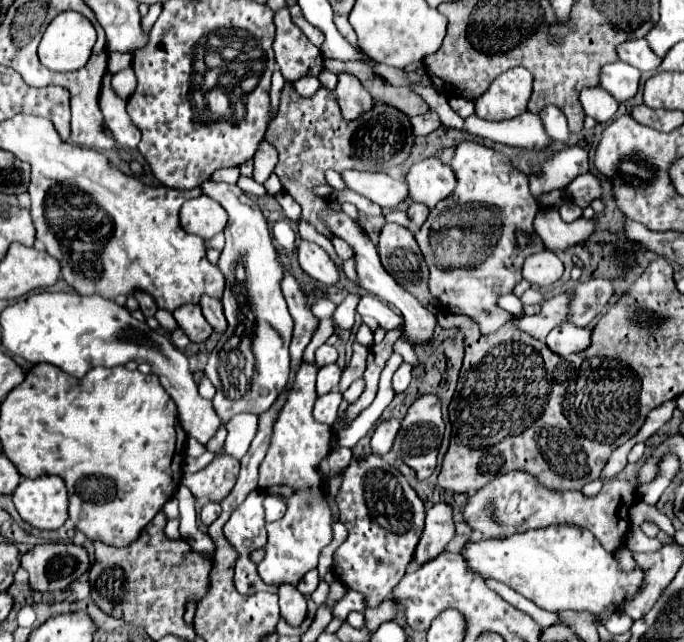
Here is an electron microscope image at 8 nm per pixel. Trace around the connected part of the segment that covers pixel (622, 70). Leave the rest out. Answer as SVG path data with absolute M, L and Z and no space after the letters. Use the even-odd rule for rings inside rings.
M614 61L610 65L602 67L600 75L600 87L610 91L610 95L616 101L628 101L636 95L638 83L640 83L640 71L626 65L624 61Z

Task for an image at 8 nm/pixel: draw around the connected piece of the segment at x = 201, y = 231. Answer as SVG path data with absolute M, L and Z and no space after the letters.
M200 195L186 201L180 209L180 225L186 233L198 235L204 241L210 241L216 233L226 227L226 211L210 197Z

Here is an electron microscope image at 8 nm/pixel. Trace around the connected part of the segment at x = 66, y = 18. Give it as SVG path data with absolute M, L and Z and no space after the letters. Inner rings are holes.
M64 11L64 13L56 15L50 21L50 25L46 27L46 33L38 47L38 55L40 55L42 65L46 65L52 71L76 71L86 65L94 43L96 43L94 25L76 11Z

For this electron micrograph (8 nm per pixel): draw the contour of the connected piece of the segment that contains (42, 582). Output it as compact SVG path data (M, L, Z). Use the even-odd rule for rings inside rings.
M44 543L22 555L34 591L60 591L88 571L88 553L74 543Z

